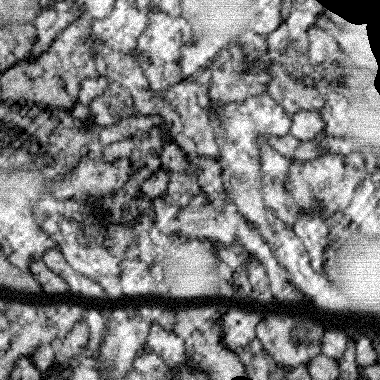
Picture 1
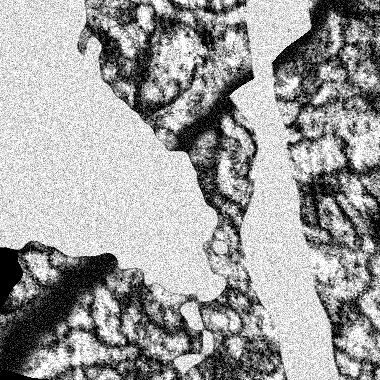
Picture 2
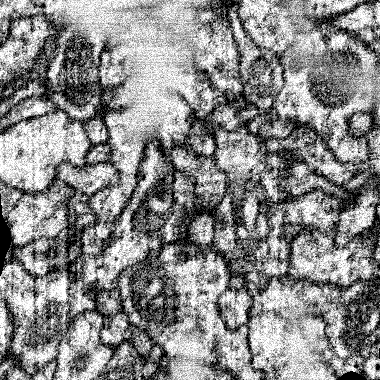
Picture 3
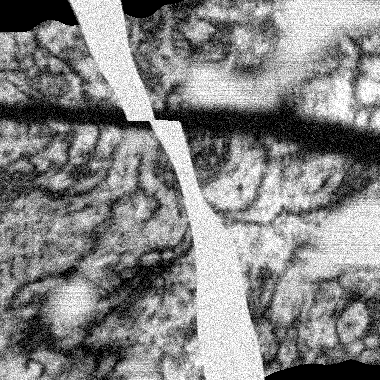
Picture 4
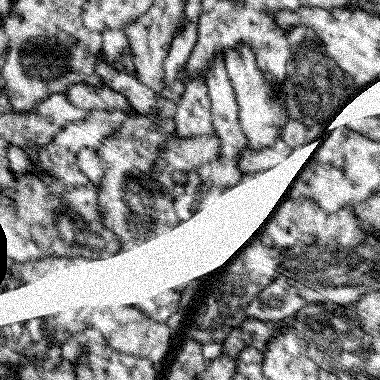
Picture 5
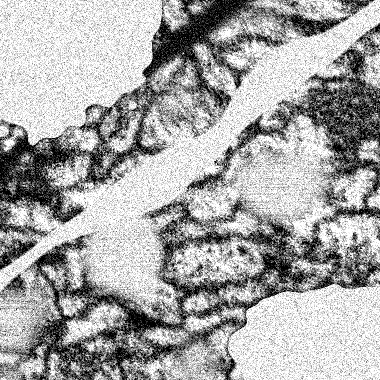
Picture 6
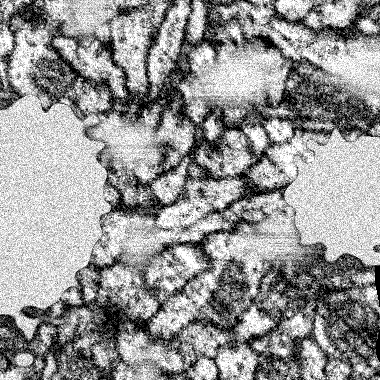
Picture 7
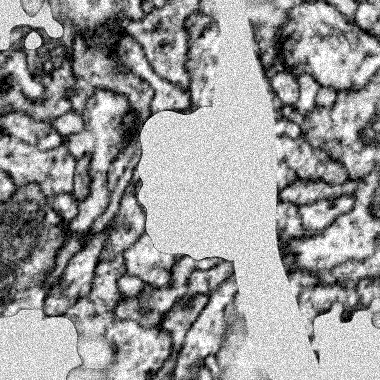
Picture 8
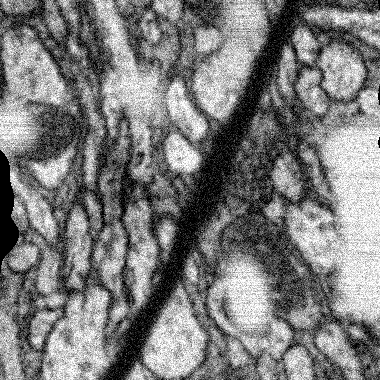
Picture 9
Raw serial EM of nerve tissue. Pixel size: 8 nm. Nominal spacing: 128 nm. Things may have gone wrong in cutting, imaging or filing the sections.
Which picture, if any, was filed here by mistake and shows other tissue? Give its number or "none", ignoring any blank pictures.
9

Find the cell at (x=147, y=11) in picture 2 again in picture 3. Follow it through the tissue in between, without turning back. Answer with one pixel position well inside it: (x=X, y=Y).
(x=261, y=73)

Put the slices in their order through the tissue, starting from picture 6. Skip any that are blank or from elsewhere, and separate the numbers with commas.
6, 7, 5, 3, 2, 1, 8, 4

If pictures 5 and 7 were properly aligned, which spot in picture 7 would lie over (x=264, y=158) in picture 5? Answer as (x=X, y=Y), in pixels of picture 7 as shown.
(x=249, y=156)

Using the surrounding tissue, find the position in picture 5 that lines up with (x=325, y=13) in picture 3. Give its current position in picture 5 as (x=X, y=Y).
(x=54, y=0)

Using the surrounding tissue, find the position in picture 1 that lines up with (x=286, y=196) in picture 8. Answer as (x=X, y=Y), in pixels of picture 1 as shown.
(x=115, y=226)

